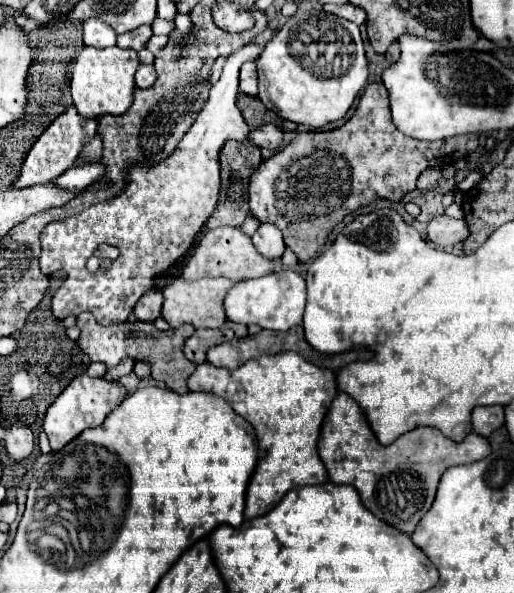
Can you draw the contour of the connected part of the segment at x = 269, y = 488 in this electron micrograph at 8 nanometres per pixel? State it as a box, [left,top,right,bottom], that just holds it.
[188,351,338,519]

